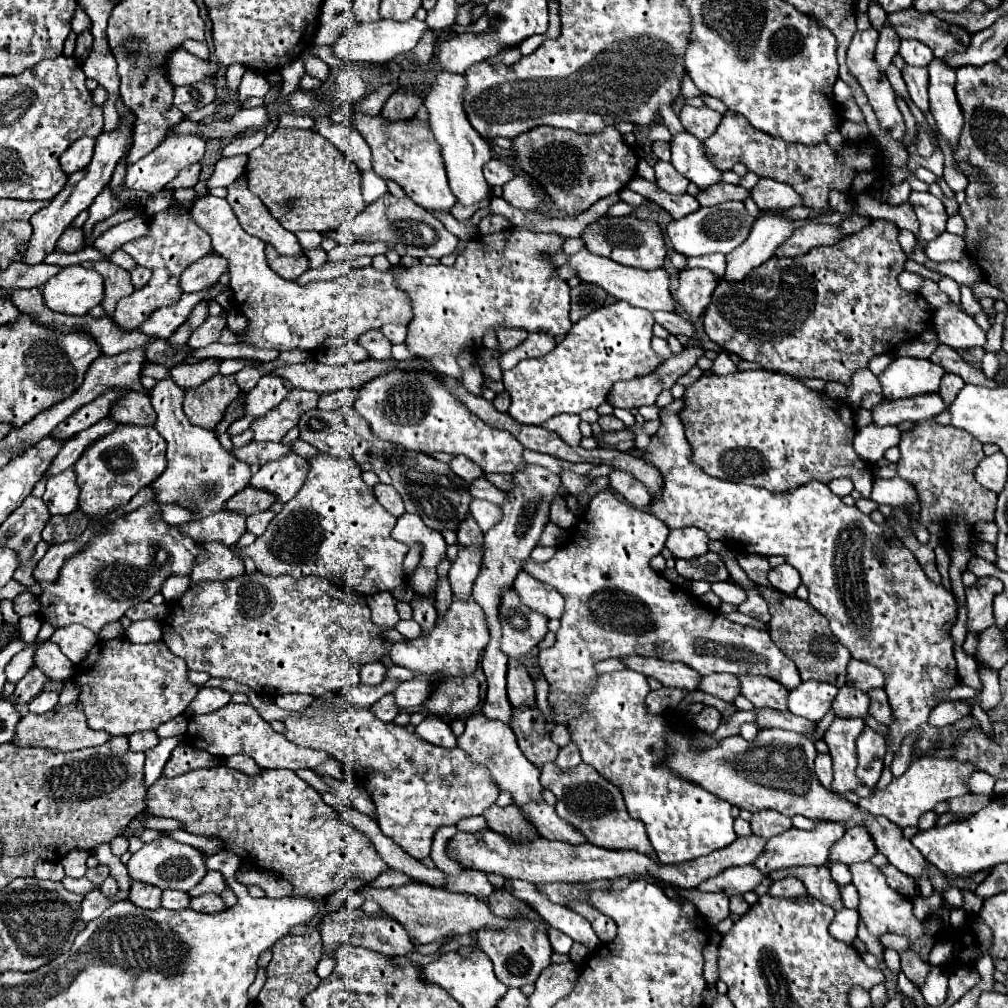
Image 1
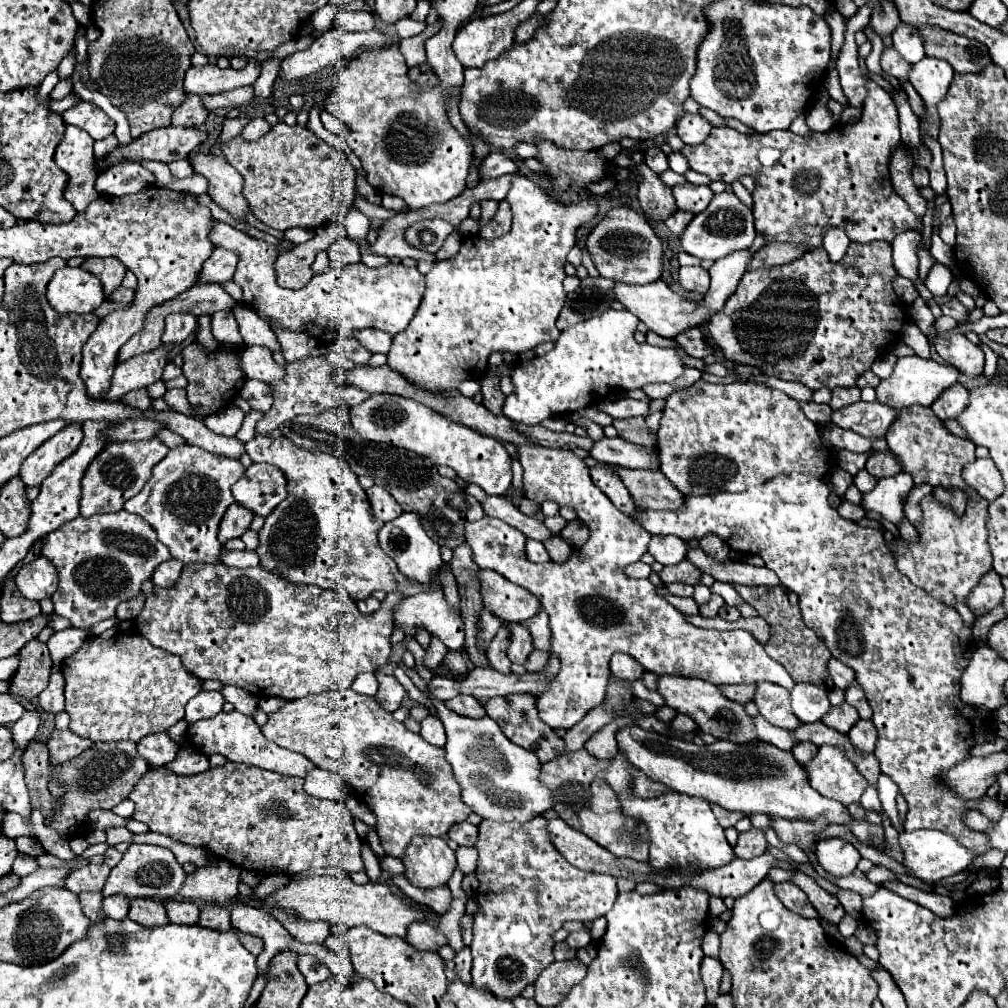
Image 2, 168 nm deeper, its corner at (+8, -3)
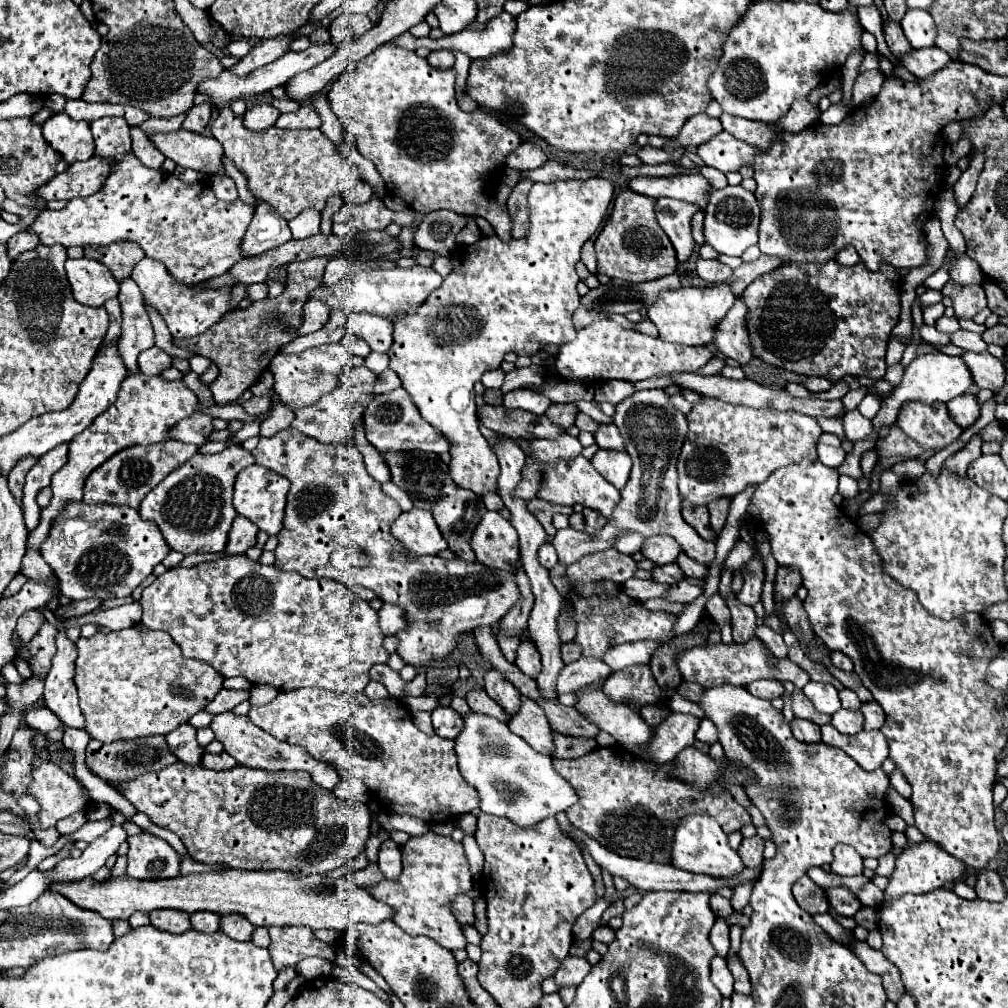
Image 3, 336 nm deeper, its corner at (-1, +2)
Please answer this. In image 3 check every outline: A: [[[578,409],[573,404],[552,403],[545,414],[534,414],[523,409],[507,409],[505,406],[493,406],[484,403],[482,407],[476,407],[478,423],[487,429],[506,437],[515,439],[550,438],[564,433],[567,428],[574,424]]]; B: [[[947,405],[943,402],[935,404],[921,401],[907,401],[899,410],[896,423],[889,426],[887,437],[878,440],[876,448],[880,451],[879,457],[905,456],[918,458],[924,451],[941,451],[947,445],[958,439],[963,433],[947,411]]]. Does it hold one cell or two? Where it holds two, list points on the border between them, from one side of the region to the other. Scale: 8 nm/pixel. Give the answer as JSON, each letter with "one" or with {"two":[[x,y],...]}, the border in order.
{"A":{"two":[[544,416],[554,424],[564,431]]},"B":{"two":[[896,423],[910,438],[924,450]]}}

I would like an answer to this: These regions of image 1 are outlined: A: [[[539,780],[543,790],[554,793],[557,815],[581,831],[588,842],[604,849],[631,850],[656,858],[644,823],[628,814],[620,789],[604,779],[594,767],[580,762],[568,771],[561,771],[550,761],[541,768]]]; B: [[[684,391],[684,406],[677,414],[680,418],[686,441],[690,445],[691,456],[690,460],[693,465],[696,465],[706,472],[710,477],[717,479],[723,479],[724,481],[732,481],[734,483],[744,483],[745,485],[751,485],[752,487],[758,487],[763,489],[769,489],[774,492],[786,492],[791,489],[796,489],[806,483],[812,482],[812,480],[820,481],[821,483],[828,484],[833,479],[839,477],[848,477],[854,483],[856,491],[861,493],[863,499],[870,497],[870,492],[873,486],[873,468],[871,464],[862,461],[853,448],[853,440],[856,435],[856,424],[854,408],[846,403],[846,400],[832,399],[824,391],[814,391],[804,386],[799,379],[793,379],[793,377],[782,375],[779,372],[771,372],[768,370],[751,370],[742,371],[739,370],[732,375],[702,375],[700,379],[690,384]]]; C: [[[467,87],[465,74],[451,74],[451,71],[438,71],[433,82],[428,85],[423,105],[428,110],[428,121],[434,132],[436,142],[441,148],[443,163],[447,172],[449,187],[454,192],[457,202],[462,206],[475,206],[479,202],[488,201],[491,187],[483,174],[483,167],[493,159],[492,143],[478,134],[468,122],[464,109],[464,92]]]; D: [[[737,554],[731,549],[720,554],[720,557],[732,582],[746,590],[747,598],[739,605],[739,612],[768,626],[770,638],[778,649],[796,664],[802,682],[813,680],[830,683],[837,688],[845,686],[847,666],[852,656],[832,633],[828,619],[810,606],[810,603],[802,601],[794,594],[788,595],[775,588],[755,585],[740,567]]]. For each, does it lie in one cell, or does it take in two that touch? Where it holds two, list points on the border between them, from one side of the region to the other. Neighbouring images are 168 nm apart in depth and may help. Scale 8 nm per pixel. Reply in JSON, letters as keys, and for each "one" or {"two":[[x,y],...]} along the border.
{"A":"one","B":"one","C":"one","D":{"two":[[746,590],[752,587],[765,601],[770,614],[767,625]]}}

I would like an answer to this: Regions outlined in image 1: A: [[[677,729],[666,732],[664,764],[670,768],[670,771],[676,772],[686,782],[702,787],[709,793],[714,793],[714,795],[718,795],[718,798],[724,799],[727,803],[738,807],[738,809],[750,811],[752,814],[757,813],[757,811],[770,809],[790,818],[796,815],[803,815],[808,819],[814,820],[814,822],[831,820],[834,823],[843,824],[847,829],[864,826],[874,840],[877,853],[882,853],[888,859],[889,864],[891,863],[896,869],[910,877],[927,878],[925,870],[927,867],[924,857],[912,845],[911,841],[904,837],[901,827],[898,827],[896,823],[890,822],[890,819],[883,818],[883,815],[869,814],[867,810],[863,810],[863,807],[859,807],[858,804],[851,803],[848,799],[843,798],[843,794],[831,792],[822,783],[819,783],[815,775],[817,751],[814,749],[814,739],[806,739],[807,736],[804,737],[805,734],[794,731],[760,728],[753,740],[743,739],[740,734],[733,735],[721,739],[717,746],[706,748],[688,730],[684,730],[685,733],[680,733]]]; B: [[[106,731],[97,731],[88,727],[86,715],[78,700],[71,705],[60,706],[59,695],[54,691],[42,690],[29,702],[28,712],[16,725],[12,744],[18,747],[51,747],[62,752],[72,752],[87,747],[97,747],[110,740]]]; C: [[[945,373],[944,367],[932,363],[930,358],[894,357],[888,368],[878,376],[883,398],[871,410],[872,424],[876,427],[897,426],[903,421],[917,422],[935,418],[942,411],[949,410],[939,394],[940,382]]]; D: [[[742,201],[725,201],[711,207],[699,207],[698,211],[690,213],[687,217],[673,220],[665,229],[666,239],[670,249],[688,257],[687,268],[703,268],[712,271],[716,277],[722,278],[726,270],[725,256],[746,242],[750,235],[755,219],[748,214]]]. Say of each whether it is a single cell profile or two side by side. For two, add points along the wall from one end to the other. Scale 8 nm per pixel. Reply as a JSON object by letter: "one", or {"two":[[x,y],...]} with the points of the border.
{"A":"one","B":{"two":[[58,704],[41,714],[28,712]]},"C":{"two":[[938,393],[933,392],[894,399],[883,398]]},"D":{"two":[[725,255],[721,252],[712,252],[688,258]]}}

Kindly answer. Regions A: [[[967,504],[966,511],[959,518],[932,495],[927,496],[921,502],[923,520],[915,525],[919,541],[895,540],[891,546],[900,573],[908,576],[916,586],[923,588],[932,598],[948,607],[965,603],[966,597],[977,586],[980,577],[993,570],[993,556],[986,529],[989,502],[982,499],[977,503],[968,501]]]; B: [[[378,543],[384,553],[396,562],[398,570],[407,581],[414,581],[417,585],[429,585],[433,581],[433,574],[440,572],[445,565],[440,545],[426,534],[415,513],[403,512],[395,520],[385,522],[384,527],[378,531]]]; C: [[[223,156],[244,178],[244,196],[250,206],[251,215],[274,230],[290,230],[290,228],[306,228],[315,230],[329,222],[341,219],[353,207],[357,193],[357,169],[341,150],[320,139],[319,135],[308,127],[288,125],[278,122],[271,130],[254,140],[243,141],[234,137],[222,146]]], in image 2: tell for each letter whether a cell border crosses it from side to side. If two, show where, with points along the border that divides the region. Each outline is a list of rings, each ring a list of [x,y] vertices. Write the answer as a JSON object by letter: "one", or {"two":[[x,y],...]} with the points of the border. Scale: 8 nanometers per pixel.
{"A":"one","B":"one","C":"one"}

